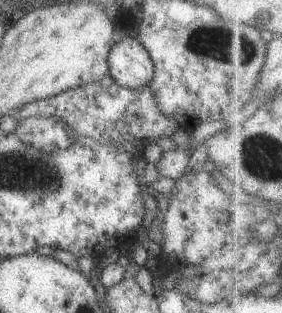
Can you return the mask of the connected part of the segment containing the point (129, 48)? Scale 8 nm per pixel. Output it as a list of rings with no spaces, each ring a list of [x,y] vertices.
[[[125,37],[115,43],[107,60],[109,75],[128,89],[149,86],[155,74],[153,61],[137,38]]]

